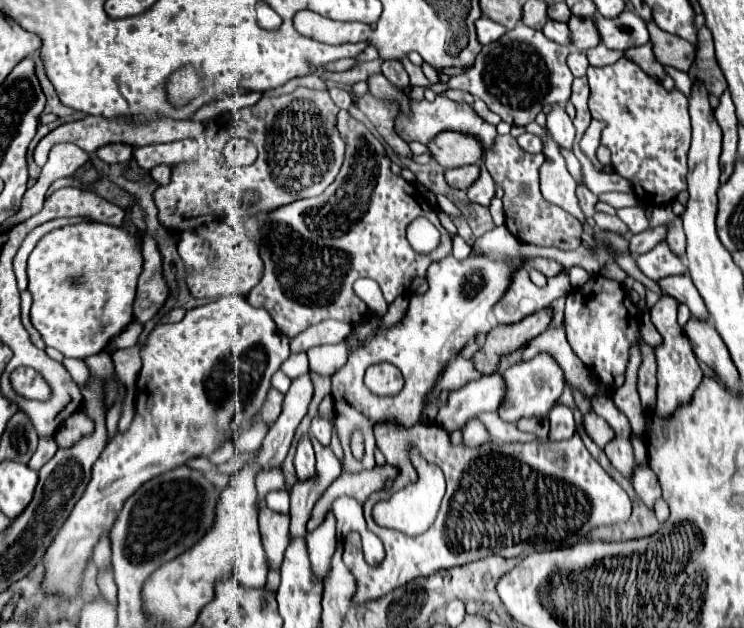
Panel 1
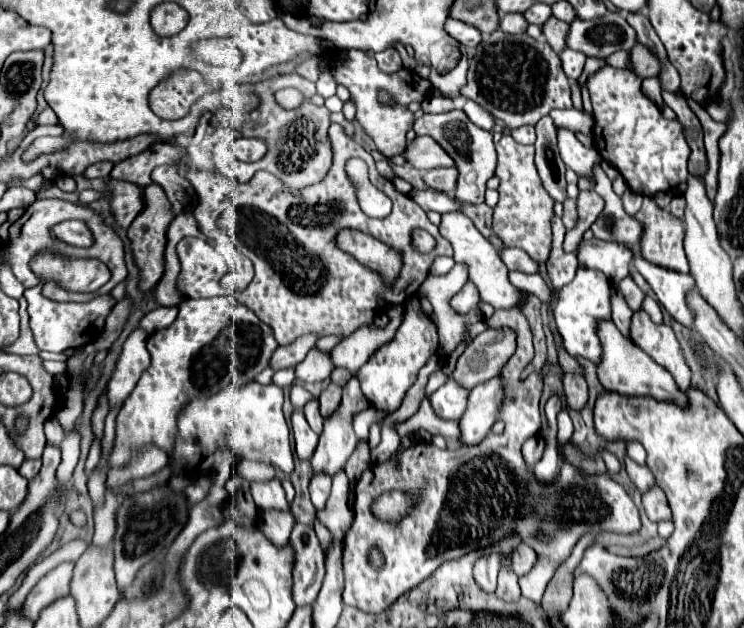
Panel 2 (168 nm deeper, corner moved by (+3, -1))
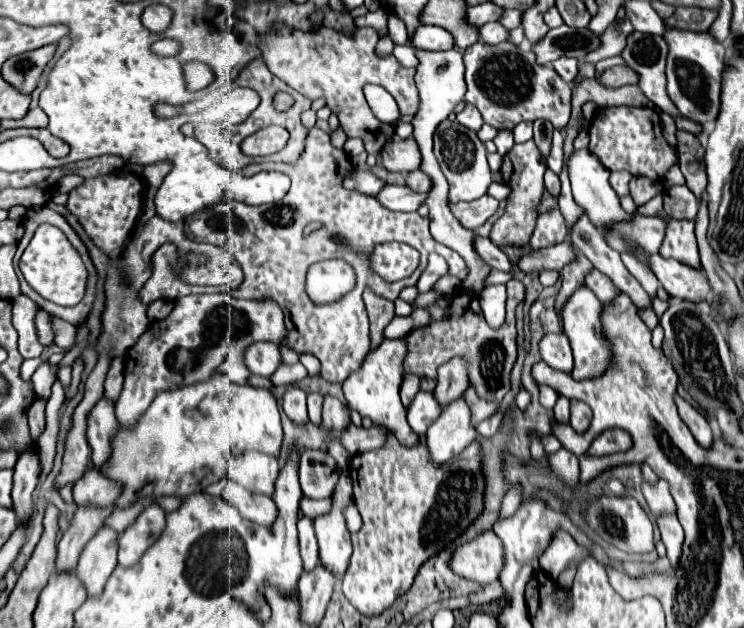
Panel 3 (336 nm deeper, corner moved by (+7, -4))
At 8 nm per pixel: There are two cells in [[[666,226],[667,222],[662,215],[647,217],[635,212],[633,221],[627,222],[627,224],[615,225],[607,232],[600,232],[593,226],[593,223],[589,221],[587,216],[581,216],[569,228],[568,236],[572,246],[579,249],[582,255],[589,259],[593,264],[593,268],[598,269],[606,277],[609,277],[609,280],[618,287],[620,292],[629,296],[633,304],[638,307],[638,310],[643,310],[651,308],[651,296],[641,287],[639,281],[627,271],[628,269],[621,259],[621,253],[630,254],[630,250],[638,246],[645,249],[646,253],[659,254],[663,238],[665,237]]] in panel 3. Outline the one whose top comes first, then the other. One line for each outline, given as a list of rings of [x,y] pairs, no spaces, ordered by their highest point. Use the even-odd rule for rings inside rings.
[[[635,212],[633,221],[615,225],[602,234],[618,254],[630,254],[635,246],[642,247],[646,253],[659,254],[666,226],[667,222],[662,215],[647,217]]]
[[[587,216],[576,219],[568,230],[570,242],[593,264],[593,268],[604,273],[618,290],[629,296],[638,310],[651,308],[651,296],[639,281],[627,271],[621,254],[605,241],[602,232],[593,226]]]

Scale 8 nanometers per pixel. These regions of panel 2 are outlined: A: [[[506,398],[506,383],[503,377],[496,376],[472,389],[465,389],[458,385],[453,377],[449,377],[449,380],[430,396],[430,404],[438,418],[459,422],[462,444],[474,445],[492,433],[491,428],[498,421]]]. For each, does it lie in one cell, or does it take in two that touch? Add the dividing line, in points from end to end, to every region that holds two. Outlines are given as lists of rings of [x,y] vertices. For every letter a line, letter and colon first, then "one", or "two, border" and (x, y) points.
A: two, border (470, 389), (467, 404), (458, 421)

